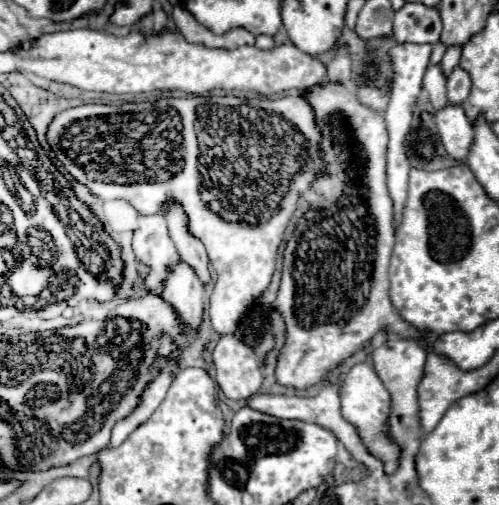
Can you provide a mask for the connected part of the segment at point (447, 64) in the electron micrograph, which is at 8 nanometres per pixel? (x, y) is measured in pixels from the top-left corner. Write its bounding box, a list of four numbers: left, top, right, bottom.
[440,47,462,77]

